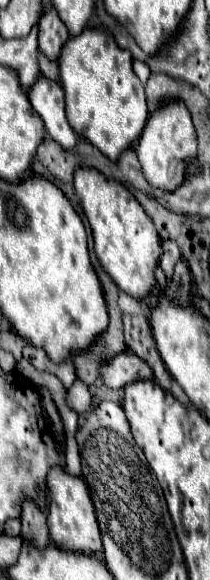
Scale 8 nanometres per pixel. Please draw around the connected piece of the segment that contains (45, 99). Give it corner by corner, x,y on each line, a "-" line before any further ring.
39,77
39,81
29,91
29,101
41,115
47,135
63,149
73,149
77,143
77,135
71,131
71,125
65,117
65,93
61,85
47,77

